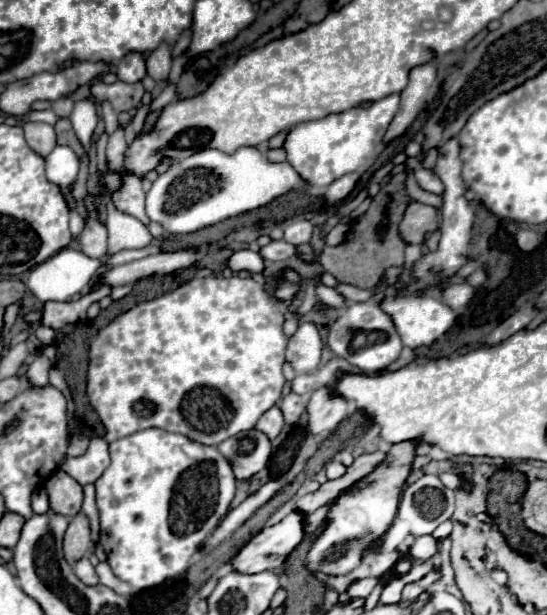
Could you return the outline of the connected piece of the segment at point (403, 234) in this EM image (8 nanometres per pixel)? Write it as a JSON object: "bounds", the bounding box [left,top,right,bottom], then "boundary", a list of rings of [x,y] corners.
{"bounds":[399,201,437,245],"boundary":[[[411,201],[399,223],[399,237],[409,245],[423,245],[425,235],[437,229],[437,209]]]}

